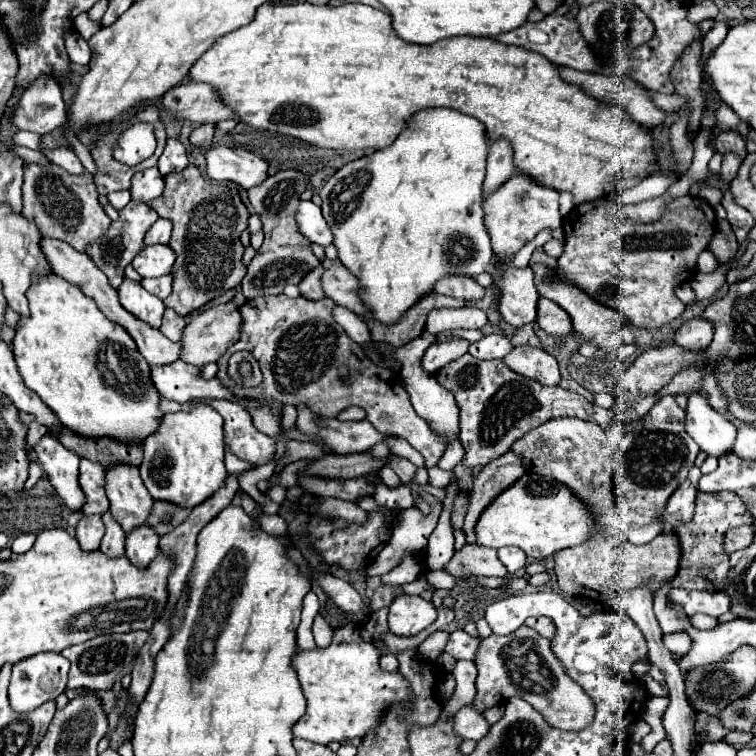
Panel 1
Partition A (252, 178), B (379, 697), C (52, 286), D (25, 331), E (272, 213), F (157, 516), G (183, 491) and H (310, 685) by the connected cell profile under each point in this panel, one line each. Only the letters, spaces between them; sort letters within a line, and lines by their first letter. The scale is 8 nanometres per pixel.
A
B H
C D
E
F
G

